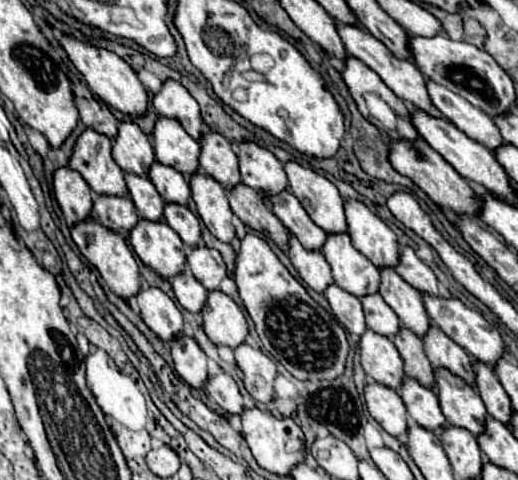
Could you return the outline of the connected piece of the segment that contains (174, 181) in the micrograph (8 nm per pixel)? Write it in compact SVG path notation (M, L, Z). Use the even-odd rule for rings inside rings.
M155 161L151 165L149 179L155 185L155 189L159 191L159 195L167 203L187 205L191 189L189 189L189 183L185 181L185 177L179 171L175 171L173 167L167 167L167 165L161 165L161 163Z

